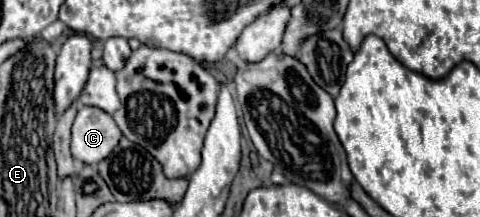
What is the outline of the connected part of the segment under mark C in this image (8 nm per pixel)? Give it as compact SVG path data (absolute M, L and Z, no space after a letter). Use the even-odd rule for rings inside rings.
M82 105L78 109L74 125L72 125L72 157L82 161L84 165L98 165L114 151L120 137L122 137L122 131L116 127L112 115L104 113L102 109Z

